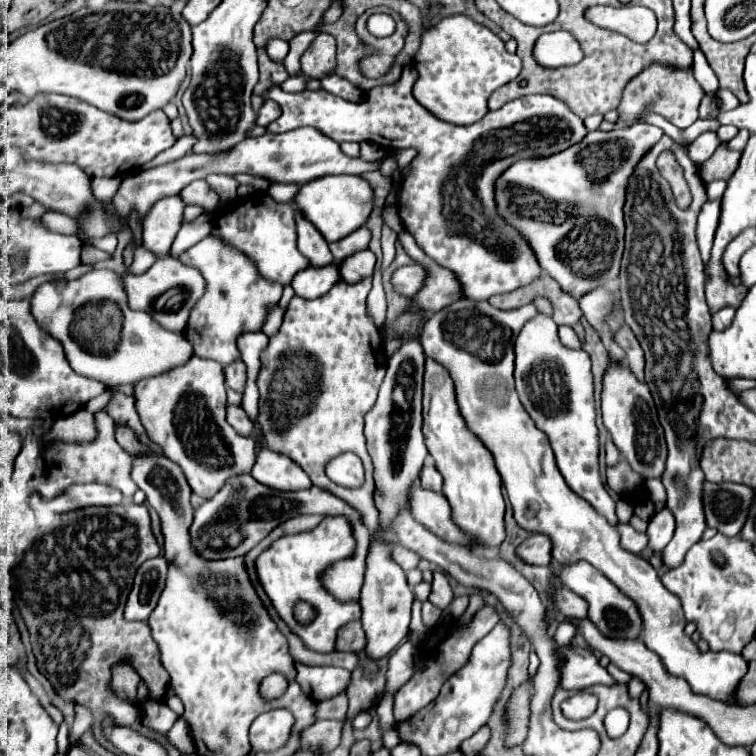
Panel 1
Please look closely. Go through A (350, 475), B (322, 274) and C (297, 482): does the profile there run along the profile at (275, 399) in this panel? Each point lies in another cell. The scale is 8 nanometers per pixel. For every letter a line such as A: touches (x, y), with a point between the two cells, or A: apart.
A: touches (343, 484)
B: touches (320, 295)
C: touches (292, 460)

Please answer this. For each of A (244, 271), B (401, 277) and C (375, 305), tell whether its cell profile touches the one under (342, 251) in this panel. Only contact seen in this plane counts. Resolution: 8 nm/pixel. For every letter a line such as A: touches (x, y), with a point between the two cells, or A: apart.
A: apart
B: apart
C: apart

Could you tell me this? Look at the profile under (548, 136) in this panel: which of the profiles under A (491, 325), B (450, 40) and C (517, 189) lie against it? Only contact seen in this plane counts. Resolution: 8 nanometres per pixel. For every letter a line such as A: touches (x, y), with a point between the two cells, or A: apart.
A: touches (474, 299)
B: touches (426, 108)
C: touches (504, 219)

